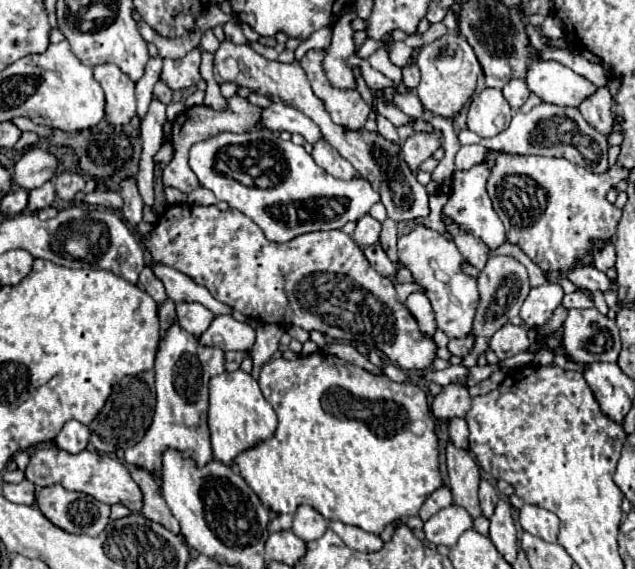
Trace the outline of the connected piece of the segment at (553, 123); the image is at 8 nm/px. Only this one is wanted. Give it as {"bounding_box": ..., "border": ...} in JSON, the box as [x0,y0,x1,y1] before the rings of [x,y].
{"bounding_box":[458,103,607,173],"border":[[[541,103],[529,113],[517,111],[507,129],[491,138],[480,138],[474,132],[463,129],[458,134],[461,145],[481,144],[487,149],[497,149],[509,155],[545,155],[545,157],[565,157],[575,165],[581,165],[593,173],[605,173],[607,163],[607,137],[597,133],[575,107],[559,107],[551,103]]]}

